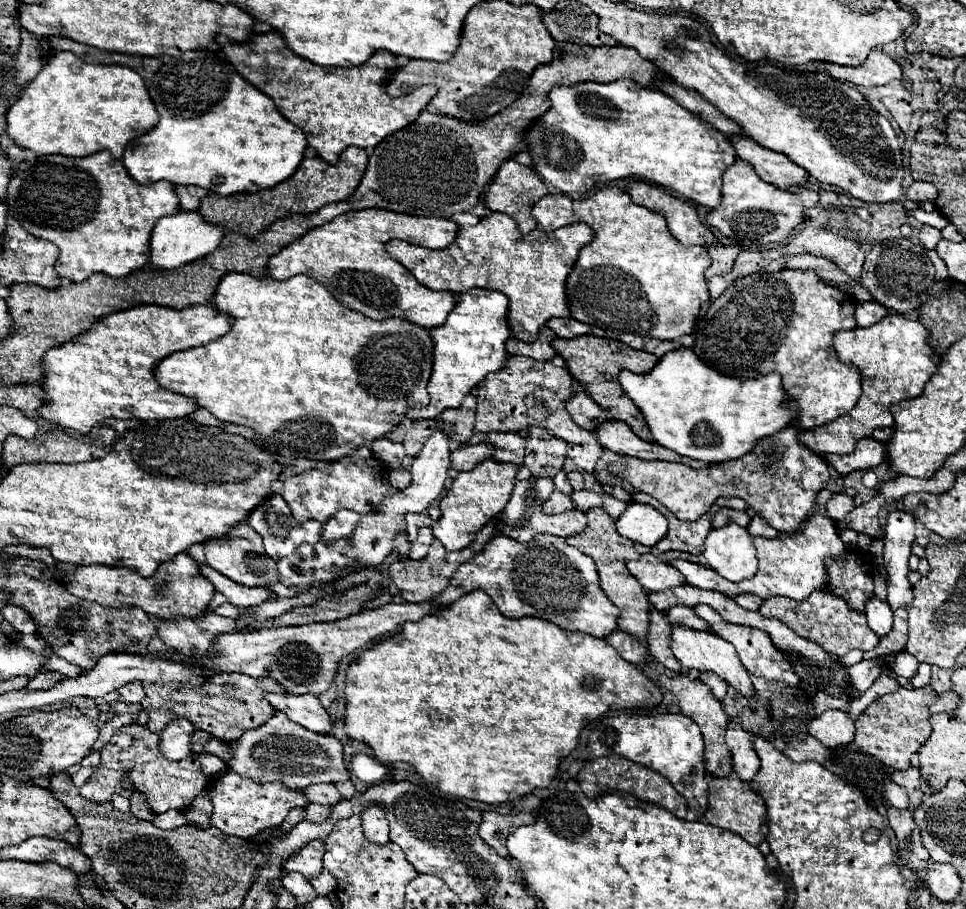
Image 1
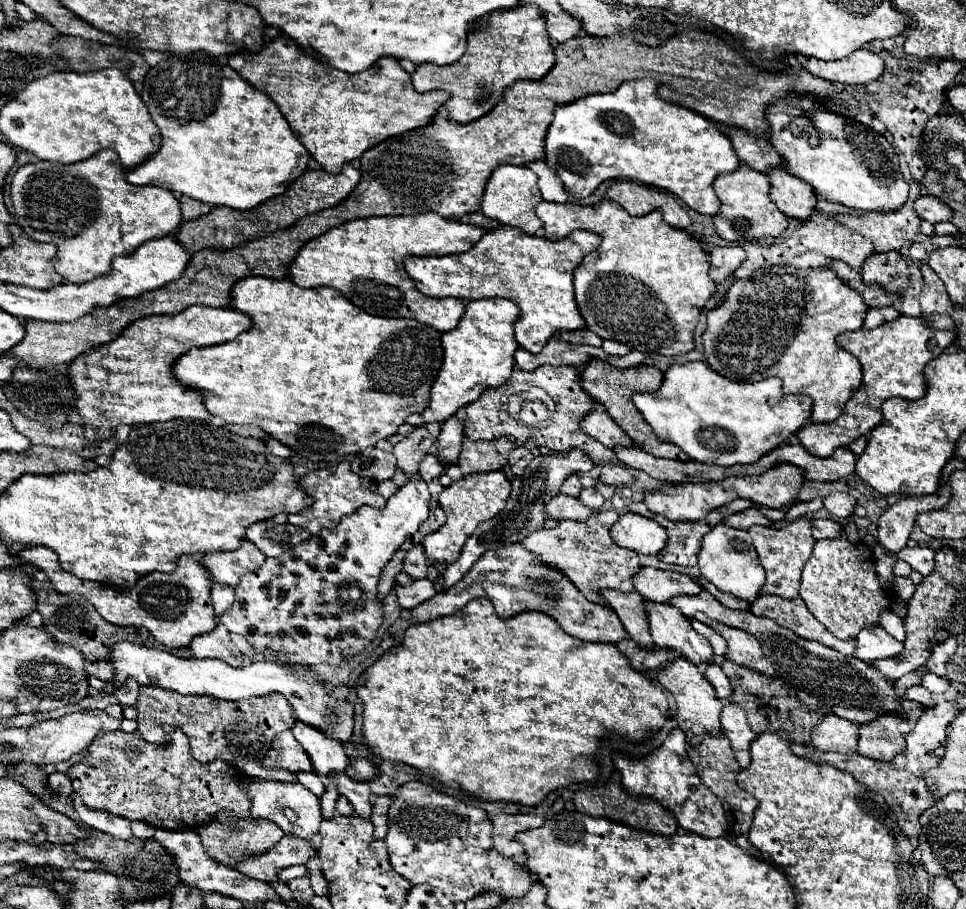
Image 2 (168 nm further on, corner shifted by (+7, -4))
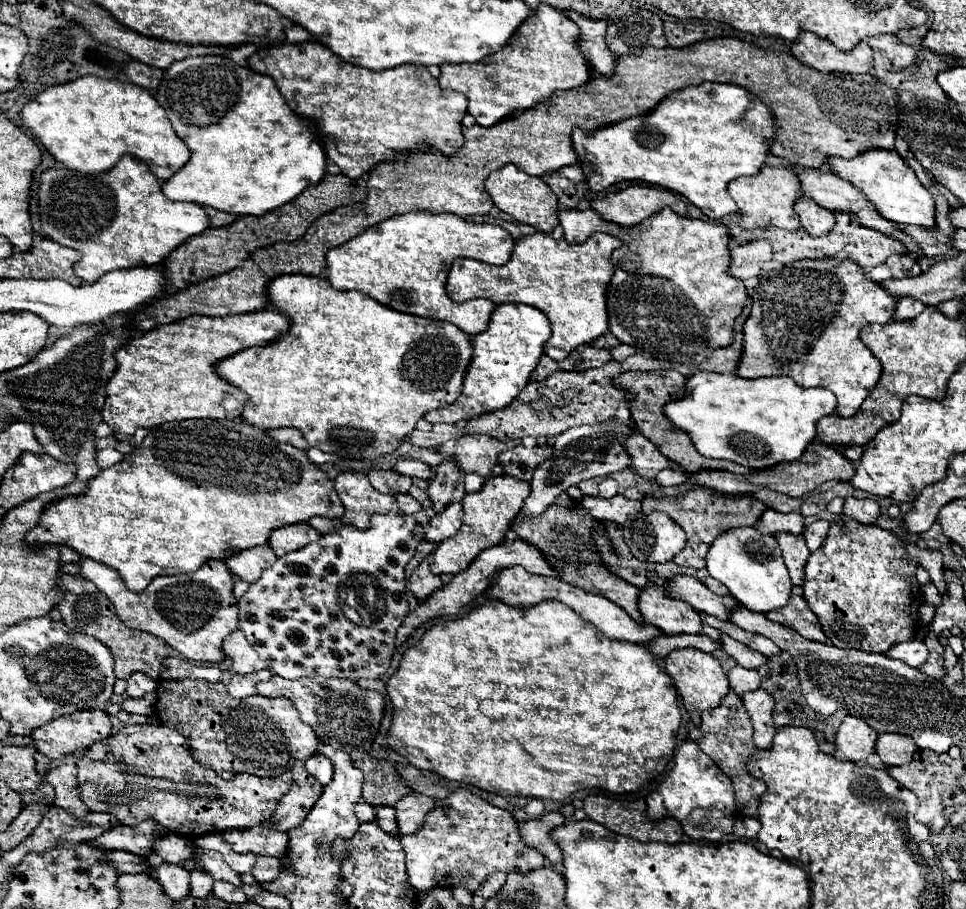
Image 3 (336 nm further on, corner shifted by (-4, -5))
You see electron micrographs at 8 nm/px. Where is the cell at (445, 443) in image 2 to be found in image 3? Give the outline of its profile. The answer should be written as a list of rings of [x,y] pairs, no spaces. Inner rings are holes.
[[[449,458],[445,462],[441,462],[437,468],[435,468],[435,478],[429,486],[429,496],[433,500],[433,506],[437,512],[441,512],[447,504],[449,504],[449,498],[451,498],[451,492],[461,476],[461,470],[457,466],[457,460],[455,458]]]

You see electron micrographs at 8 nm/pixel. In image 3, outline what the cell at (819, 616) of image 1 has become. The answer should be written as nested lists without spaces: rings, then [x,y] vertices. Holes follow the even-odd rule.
[[[793,594],[781,610],[773,610],[765,616],[773,622],[779,622],[779,624],[785,624],[785,626],[797,630],[803,638],[809,638],[815,642],[827,642],[827,636],[823,634],[823,628],[821,628],[817,616],[809,610],[805,598],[799,594]]]

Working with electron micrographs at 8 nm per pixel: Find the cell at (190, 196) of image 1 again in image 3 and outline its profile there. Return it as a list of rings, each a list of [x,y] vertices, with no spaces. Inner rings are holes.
[[[205,206],[205,212],[209,216],[209,226],[227,226],[227,224],[231,224],[237,218],[235,214],[227,214],[227,212],[209,208],[209,206]]]

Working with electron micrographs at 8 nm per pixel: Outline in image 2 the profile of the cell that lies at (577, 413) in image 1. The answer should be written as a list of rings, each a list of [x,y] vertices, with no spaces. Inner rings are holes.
[[[592,411],[582,419],[582,431],[596,441],[604,443],[608,449],[614,447],[634,447],[634,441],[618,427],[618,423],[608,415],[600,411]]]

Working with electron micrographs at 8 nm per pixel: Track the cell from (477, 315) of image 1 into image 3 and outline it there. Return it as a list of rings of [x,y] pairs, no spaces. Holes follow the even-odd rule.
[[[497,304],[487,330],[471,338],[473,358],[467,366],[459,398],[443,410],[427,412],[425,420],[431,424],[455,424],[459,420],[471,420],[485,412],[507,406],[531,380],[531,372],[535,370],[543,354],[543,344],[549,340],[549,336],[551,326],[541,310],[527,304]]]

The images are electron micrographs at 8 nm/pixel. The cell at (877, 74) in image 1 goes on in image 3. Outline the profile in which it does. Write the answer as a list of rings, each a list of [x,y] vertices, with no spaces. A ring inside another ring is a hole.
[[[805,32],[801,40],[793,42],[791,52],[799,62],[813,66],[819,72],[869,74],[873,68],[873,50],[865,42],[861,42],[851,52],[841,52],[831,42]]]

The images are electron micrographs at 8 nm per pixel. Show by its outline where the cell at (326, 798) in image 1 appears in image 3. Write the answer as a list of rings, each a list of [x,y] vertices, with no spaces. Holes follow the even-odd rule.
[[[313,754],[311,758],[305,760],[305,768],[313,778],[317,778],[323,786],[327,786],[333,778],[333,766],[327,758],[321,758],[321,754]]]

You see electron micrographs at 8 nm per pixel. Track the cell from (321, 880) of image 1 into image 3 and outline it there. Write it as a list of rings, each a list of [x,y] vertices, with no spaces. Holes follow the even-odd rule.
[[[259,856],[257,858],[257,866],[253,868],[253,876],[255,876],[255,880],[259,880],[259,882],[271,882],[271,880],[275,880],[279,874],[281,874],[281,870],[285,870],[285,866],[283,866],[283,862],[279,860],[279,858],[269,858],[269,856]]]

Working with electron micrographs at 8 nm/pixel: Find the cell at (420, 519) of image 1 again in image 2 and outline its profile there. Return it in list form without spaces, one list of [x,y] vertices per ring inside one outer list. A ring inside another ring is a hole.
[[[434,507],[434,509],[430,509],[430,517],[428,517],[428,521],[420,527],[418,533],[410,535],[408,541],[410,541],[410,543],[420,543],[426,535],[434,533],[434,531],[440,529],[444,523],[446,523],[446,515],[444,515],[444,511],[442,511],[440,507]]]

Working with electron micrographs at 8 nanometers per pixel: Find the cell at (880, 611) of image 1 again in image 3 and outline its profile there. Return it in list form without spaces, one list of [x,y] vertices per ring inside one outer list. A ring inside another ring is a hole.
[[[901,642],[901,644],[893,644],[887,652],[887,658],[897,658],[903,660],[905,664],[917,668],[921,662],[925,662],[925,658],[929,656],[929,650],[923,642]]]

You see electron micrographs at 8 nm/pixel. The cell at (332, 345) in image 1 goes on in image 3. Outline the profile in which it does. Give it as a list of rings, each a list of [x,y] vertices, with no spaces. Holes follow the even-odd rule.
[[[289,274],[289,276],[273,278],[269,282],[269,288],[267,288],[267,304],[269,304],[269,308],[279,310],[281,314],[285,314],[289,318],[287,336],[281,336],[279,340],[269,342],[267,346],[245,348],[245,350],[241,350],[233,356],[227,356],[227,358],[223,358],[215,364],[215,374],[217,376],[221,376],[223,380],[237,386],[239,390],[243,390],[249,396],[249,402],[245,402],[243,412],[241,412],[241,420],[245,424],[251,424],[251,426],[257,426],[257,428],[263,428],[263,430],[293,426],[293,428],[303,432],[309,446],[317,446],[323,452],[337,454],[337,456],[343,456],[343,458],[355,458],[355,460],[375,460],[377,456],[393,452],[395,448],[399,448],[403,438],[413,432],[417,420],[421,420],[429,410],[449,406],[457,398],[457,394],[461,392],[461,380],[463,380],[465,368],[469,364],[469,358],[471,358],[471,342],[469,342],[469,336],[453,324],[433,320],[433,318],[421,318],[421,316],[413,316],[413,314],[395,312],[395,310],[379,304],[377,300],[373,300],[371,296],[367,296],[363,292],[353,292],[353,290],[337,292],[329,286],[329,282],[325,278],[305,276],[305,274],[303,276]]]

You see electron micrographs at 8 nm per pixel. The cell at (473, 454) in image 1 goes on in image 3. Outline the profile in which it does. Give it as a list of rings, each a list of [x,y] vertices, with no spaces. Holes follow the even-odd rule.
[[[411,458],[399,460],[399,462],[393,466],[393,470],[401,472],[401,474],[405,474],[405,476],[411,476],[411,478],[413,478],[413,476],[425,478],[425,480],[435,478],[435,468],[433,468],[433,466],[429,466],[429,464],[421,462],[421,460],[411,460]]]

